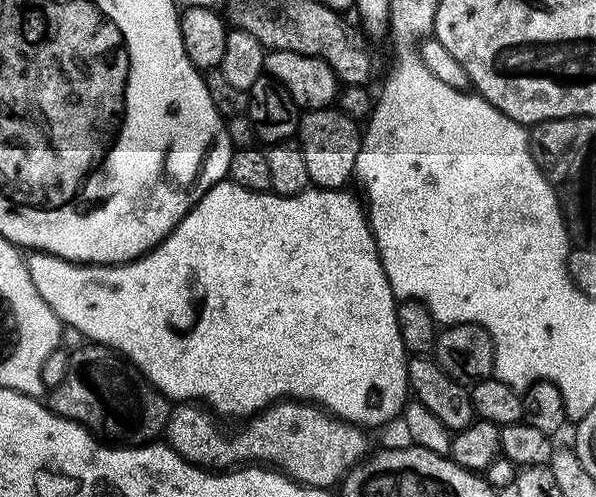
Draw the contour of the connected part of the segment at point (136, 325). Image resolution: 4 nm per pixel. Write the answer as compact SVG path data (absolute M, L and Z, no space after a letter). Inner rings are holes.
M227 180L217 182L192 205L191 212L153 250L141 254L134 261L115 266L98 266L67 262L65 258L53 254L32 252L26 258L30 280L34 280L38 296L42 296L46 304L50 304L63 325L73 325L84 334L89 343L107 346L109 350L123 356L169 400L180 404L201 402L217 415L225 414L228 418L241 418L240 420L247 420L259 414L274 402L303 400L335 414L345 422L351 422L353 426L384 426L391 418L399 419L409 401L409 359L402 344L402 336L398 332L398 299L392 293L390 280L386 280L386 272L380 263L380 253L372 235L372 227L368 224L365 207L357 195L356 199L354 195L347 194L348 192L344 188L309 188L294 198L285 198L283 194L271 192L259 194Z

